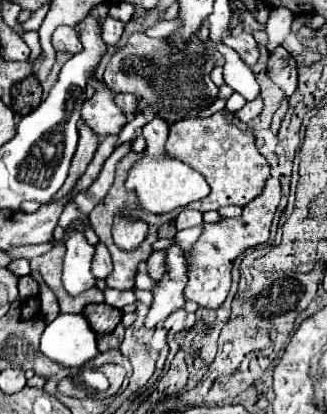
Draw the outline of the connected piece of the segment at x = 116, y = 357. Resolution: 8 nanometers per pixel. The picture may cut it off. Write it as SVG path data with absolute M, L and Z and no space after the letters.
M110 349L110 351L106 351L106 353L100 353L90 365L96 369L96 367L100 367L100 365L104 365L104 363L120 363L124 369L126 369L126 381L124 381L124 385L122 385L122 391L126 389L126 383L128 383L128 377L132 375L132 367L130 367L130 361L120 353L120 351L116 351L116 349Z

